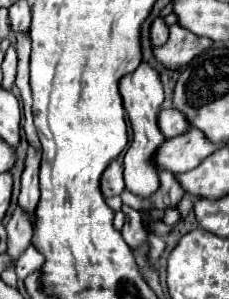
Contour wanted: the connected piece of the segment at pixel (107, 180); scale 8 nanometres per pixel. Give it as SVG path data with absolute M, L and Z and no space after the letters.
M111 162L101 176L101 192L105 198L111 198L111 196L121 196L123 190L125 190L123 166L119 162Z

